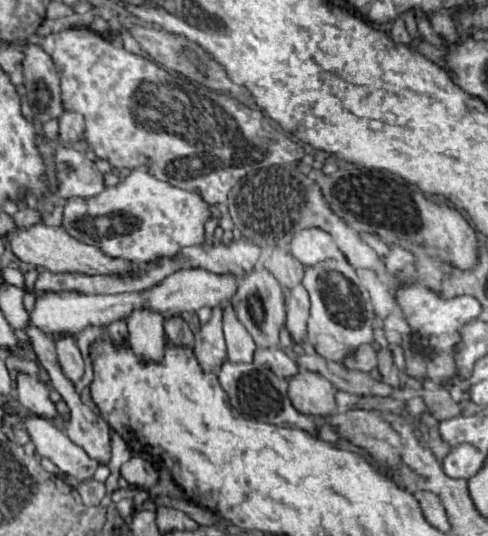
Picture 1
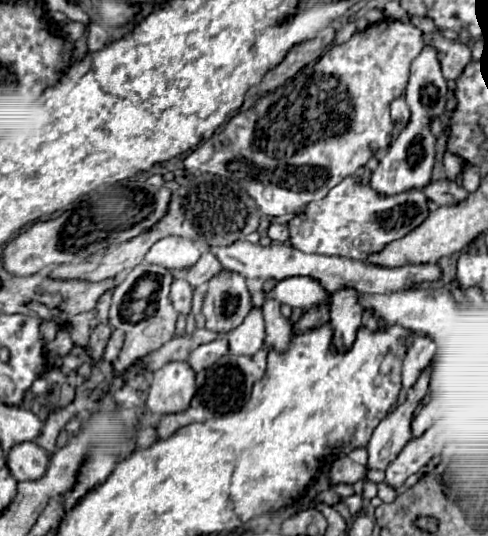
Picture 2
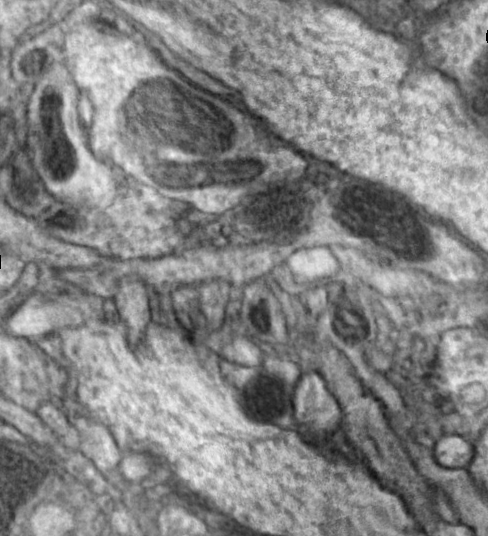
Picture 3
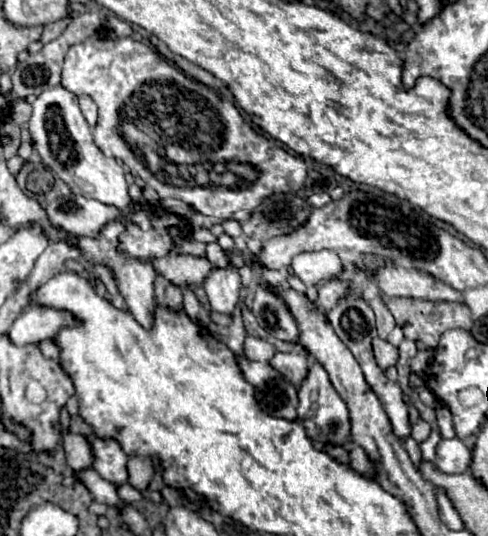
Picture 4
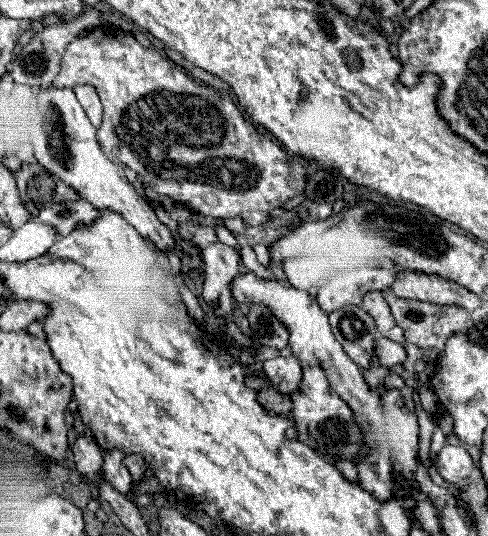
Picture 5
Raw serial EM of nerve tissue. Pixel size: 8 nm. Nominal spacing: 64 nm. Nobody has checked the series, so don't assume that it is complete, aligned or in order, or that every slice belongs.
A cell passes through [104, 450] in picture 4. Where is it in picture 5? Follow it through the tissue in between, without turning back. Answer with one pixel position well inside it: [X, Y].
[114, 471]

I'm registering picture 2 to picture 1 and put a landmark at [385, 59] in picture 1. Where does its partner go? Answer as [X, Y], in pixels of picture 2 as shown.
[110, 66]

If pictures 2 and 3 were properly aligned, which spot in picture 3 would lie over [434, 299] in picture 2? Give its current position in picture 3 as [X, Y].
[43, 302]

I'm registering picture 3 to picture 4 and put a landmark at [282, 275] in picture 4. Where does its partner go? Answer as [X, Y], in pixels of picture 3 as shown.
[273, 276]

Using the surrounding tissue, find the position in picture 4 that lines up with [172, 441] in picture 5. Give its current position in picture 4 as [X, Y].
[178, 439]

